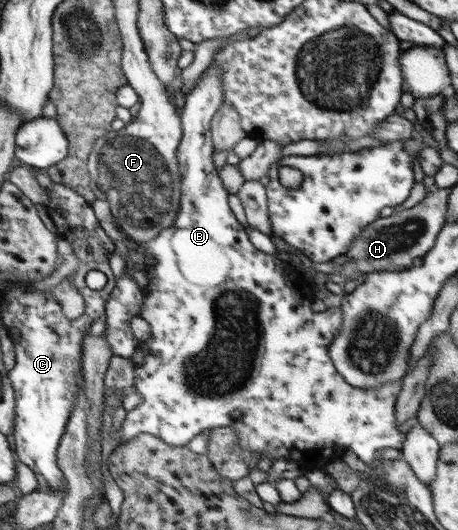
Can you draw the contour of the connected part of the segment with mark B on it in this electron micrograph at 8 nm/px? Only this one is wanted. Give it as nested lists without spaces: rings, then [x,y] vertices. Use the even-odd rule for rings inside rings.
[[[209,66],[205,73],[197,81],[195,88],[185,96],[179,113],[182,117],[182,140],[183,154],[179,154],[179,158],[183,158],[183,178],[187,178],[187,198],[183,198],[183,214],[178,214],[176,221],[169,229],[163,230],[151,241],[142,244],[142,247],[151,253],[156,262],[153,262],[145,272],[148,278],[148,284],[143,290],[144,297],[141,303],[142,309],[138,312],[138,316],[144,318],[150,326],[151,334],[147,340],[141,341],[139,344],[139,352],[143,354],[143,362],[134,365],[135,379],[134,386],[131,387],[134,392],[139,392],[143,401],[133,408],[130,412],[124,412],[120,416],[115,431],[115,440],[120,445],[126,442],[137,440],[142,434],[154,434],[157,438],[162,438],[163,442],[171,443],[171,446],[185,446],[194,436],[201,434],[204,430],[216,429],[217,427],[230,426],[237,435],[238,446],[242,450],[242,458],[249,461],[252,452],[259,452],[260,458],[276,461],[279,458],[287,460],[298,460],[307,464],[309,470],[323,469],[328,462],[333,459],[331,456],[335,454],[335,448],[349,448],[353,450],[357,456],[372,467],[375,460],[375,452],[384,448],[397,448],[401,450],[403,441],[406,440],[406,434],[399,431],[395,418],[395,410],[397,409],[397,400],[399,393],[402,392],[402,380],[391,381],[385,385],[379,385],[377,389],[357,388],[351,386],[338,373],[338,369],[334,366],[334,361],[330,357],[329,346],[333,339],[342,329],[342,308],[330,307],[323,312],[314,312],[311,309],[311,303],[314,299],[311,283],[307,281],[299,269],[285,258],[275,258],[272,254],[267,254],[258,250],[247,237],[246,228],[237,221],[235,215],[229,207],[229,192],[223,188],[221,177],[218,170],[215,169],[212,156],[215,152],[213,147],[212,133],[210,123],[214,114],[219,110],[224,100],[222,91],[222,78],[216,66]],[[239,411],[242,415],[239,419],[233,419],[232,413]]]

